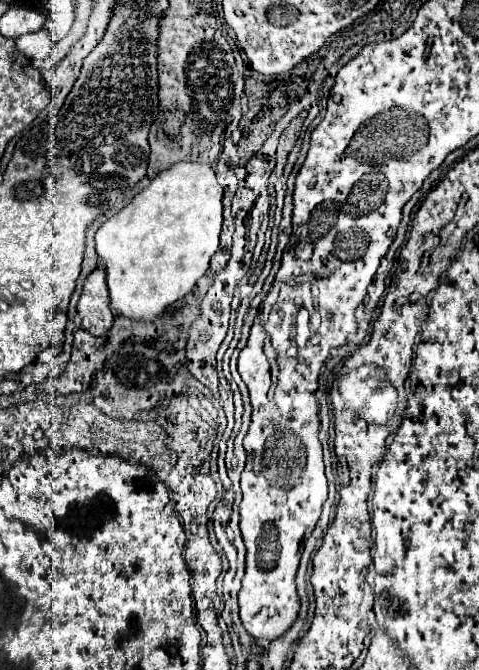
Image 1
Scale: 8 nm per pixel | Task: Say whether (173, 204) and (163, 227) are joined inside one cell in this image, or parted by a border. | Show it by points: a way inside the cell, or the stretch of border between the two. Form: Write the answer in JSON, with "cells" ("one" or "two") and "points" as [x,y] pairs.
{"cells":"one","points":[[165,216]]}

